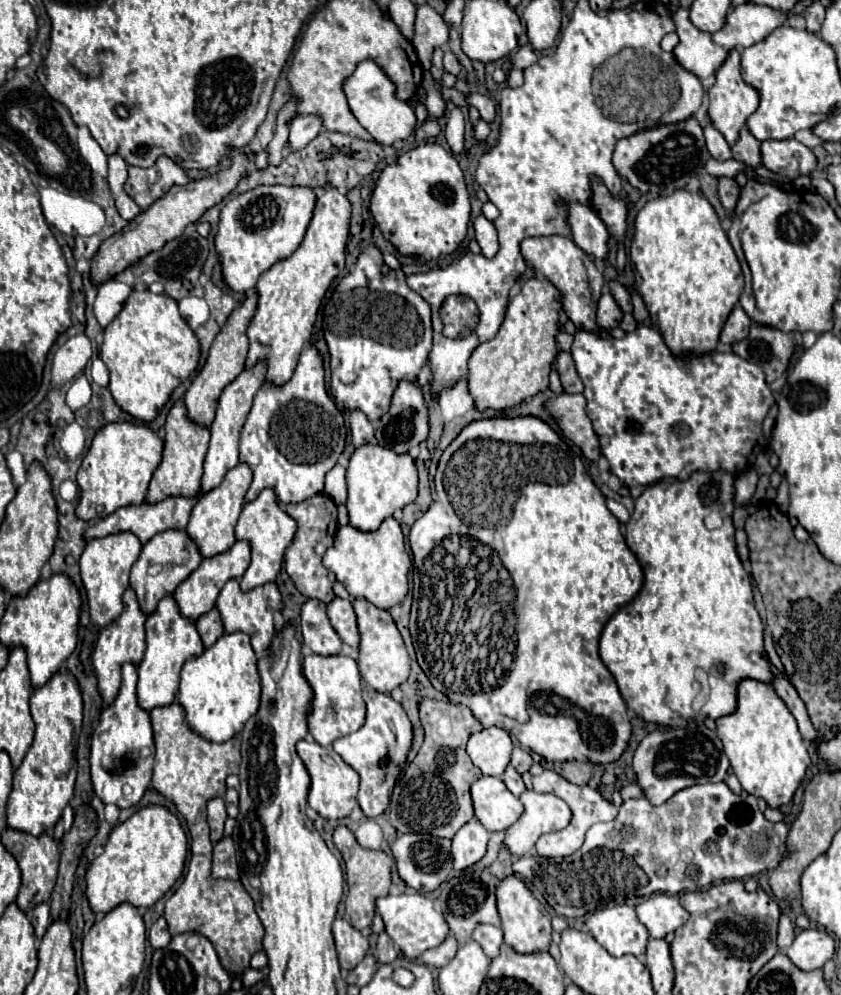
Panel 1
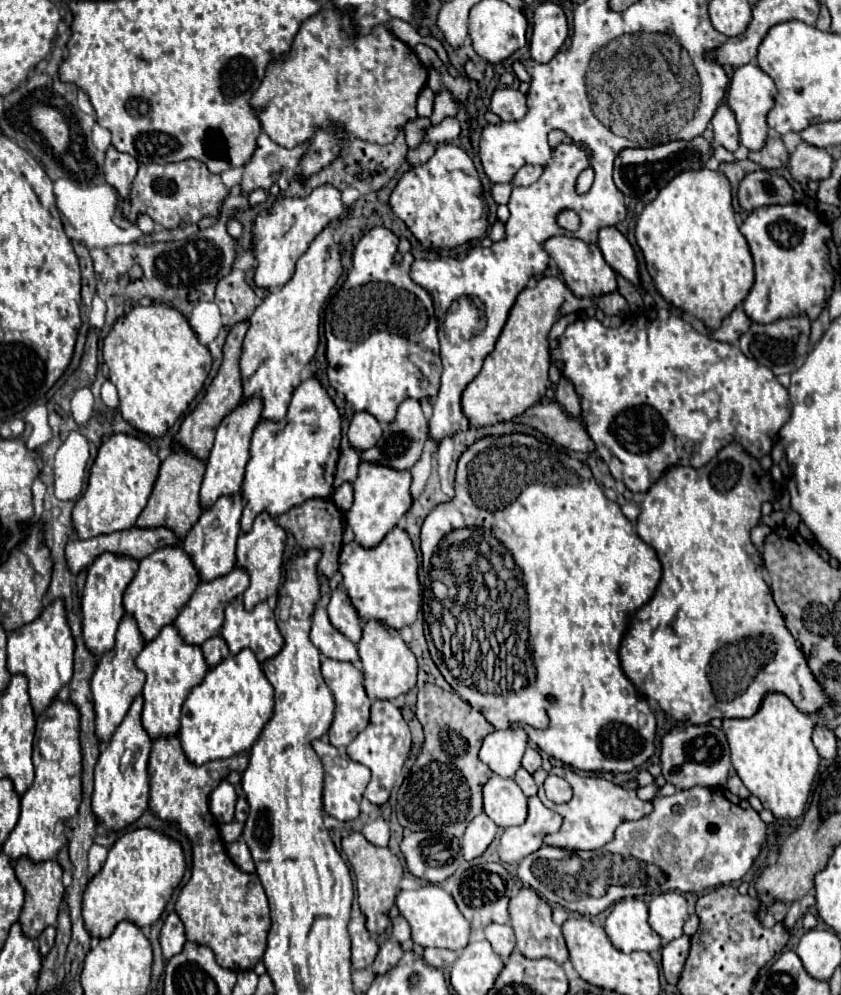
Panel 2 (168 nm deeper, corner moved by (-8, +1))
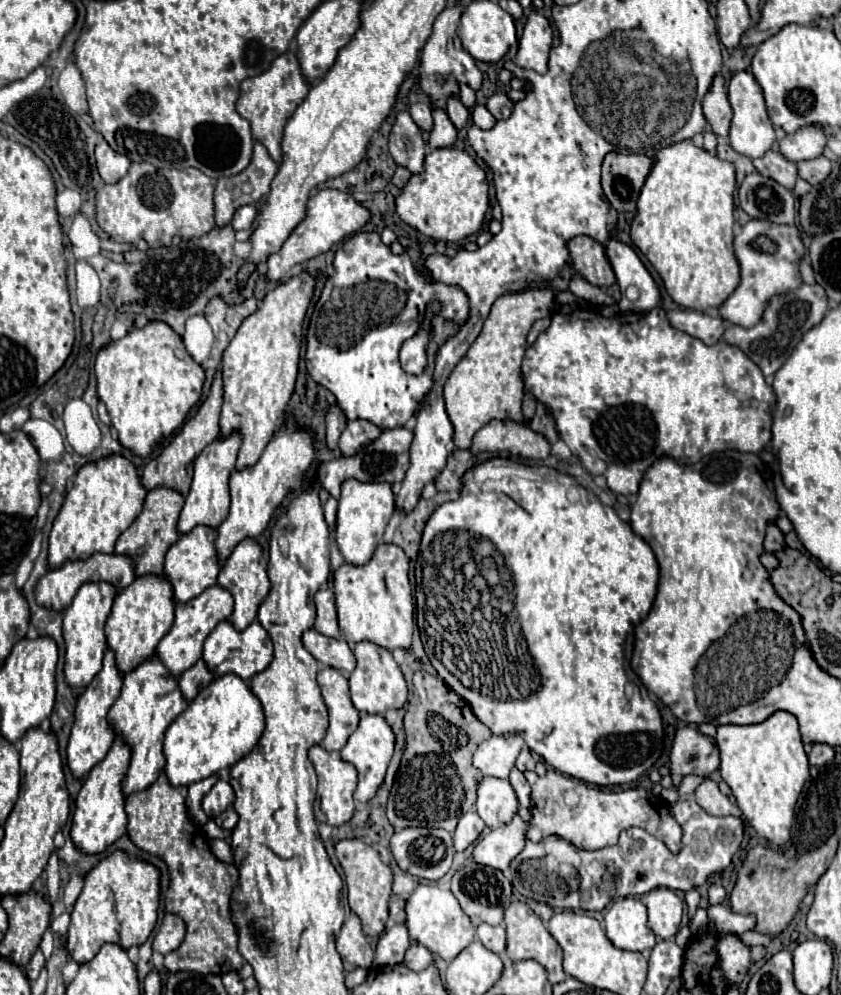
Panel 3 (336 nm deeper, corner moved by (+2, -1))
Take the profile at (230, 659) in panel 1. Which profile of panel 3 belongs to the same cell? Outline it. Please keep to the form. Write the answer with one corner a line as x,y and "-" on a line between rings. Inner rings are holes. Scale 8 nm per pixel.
234,674
216,678
206,686
166,730
164,774
172,786
190,786
208,776
226,772
250,754
264,730
264,714
246,682

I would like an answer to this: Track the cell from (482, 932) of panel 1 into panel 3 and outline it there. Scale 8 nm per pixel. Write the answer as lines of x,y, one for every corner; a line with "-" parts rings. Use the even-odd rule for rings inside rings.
480,924
476,928
478,940
488,948
494,950
496,954
502,954
506,950
506,928
500,926
490,926
490,924

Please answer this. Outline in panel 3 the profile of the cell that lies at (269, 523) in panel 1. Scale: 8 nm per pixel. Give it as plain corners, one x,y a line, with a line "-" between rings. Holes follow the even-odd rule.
242,540
232,556
222,564
220,568
220,576
218,576
218,584
228,590
234,598
234,612
232,612
232,626
242,632
246,626
250,626
254,620
256,620
256,614
258,614
258,606
260,602
266,598
268,590
270,590
270,580
268,580
268,574
266,574
266,568
260,564
260,556
262,556
262,548
258,546
256,540

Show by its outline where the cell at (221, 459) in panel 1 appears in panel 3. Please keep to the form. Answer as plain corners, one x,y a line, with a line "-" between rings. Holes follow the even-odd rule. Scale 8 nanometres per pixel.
230,434
226,440
214,440
206,450
198,456
194,464
194,478
190,492
186,496
184,508
180,512
180,522
178,522
178,534
184,536
196,526
208,526
208,528
218,528
230,508
230,492
228,492
228,478
234,470
236,456
240,450
242,438
238,434

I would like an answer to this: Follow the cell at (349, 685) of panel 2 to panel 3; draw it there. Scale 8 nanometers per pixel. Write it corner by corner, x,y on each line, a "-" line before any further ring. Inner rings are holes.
322,668
318,672
318,686
330,714
330,728
322,746
328,752
334,752
340,750
346,744
348,736
358,728
358,712
354,710
354,704
350,700
348,680
340,670

